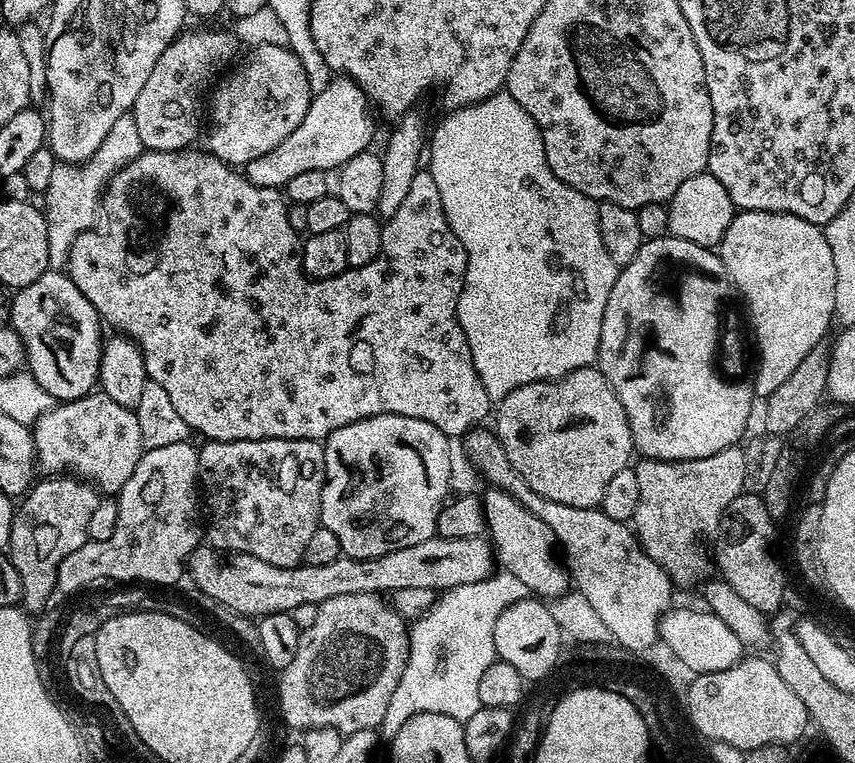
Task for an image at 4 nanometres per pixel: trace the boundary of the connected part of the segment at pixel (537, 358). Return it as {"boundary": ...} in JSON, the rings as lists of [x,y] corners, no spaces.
{"boundary":[[[501,90],[493,96],[486,96],[474,104],[465,104],[463,108],[457,108],[447,114],[449,116],[437,126],[436,133],[433,136],[431,133],[432,157],[429,158],[426,168],[434,178],[434,186],[438,186],[444,217],[448,219],[452,233],[458,237],[468,255],[468,269],[464,275],[464,289],[458,298],[456,316],[460,319],[460,325],[468,339],[476,373],[478,378],[482,378],[482,386],[486,386],[489,401],[498,402],[506,394],[510,394],[510,390],[518,390],[518,386],[526,386],[539,380],[559,380],[561,376],[574,370],[597,363],[600,355],[602,318],[618,269],[610,254],[606,254],[606,246],[602,246],[602,230],[598,230],[597,205],[589,196],[583,196],[578,190],[566,186],[566,182],[559,180],[554,170],[550,170],[550,162],[546,162],[542,134],[534,118],[530,118],[530,114],[526,114],[526,110],[522,110],[522,106],[518,106],[518,102],[514,102],[514,98],[508,95],[507,91]]]}

